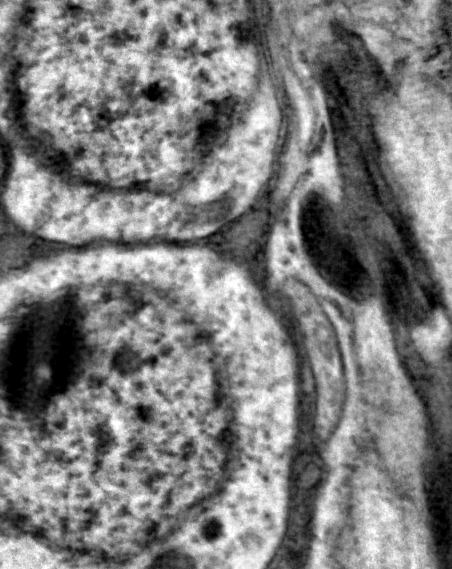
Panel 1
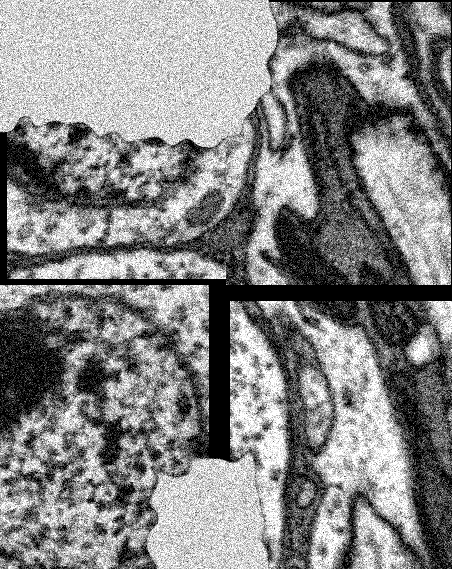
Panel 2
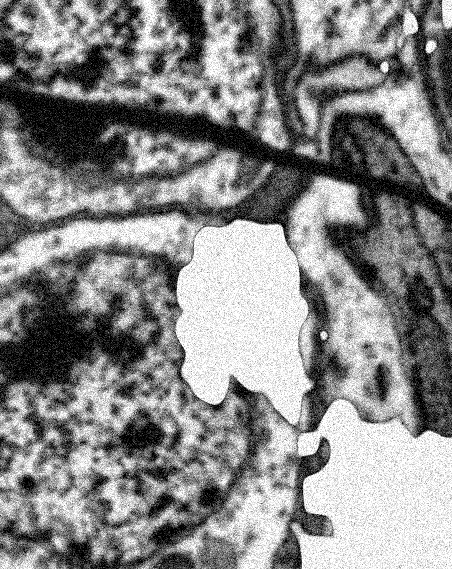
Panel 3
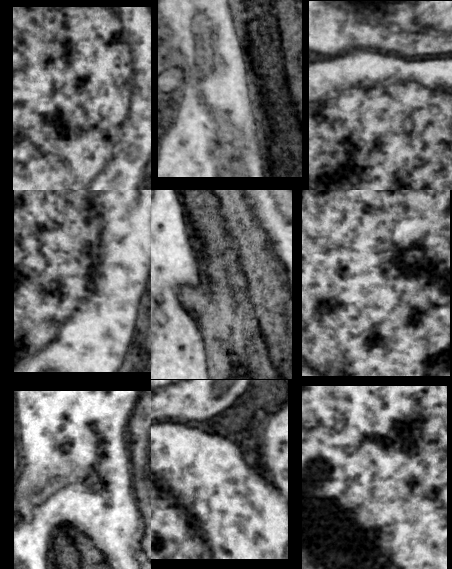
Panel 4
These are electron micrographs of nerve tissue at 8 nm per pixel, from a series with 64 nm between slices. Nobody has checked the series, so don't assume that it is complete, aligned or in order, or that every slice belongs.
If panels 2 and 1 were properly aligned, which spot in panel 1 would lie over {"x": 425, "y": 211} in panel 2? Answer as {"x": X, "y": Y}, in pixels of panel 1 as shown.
{"x": 451, "y": 210}

